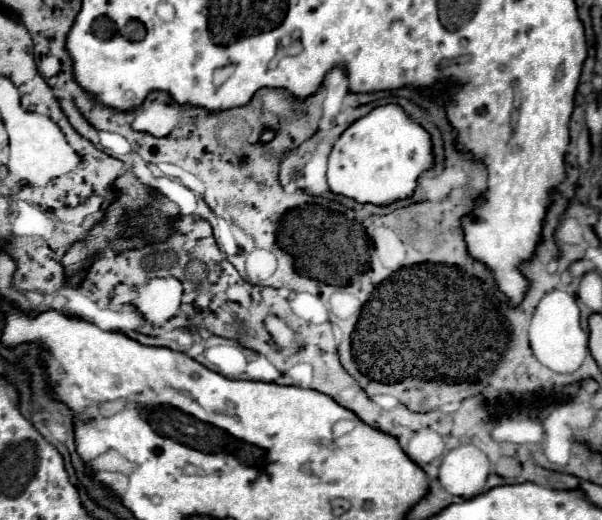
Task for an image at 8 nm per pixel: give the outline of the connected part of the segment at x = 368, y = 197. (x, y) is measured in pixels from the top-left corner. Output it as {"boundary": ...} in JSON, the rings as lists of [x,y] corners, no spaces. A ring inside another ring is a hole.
{"boundary":[[[398,105],[376,107],[366,117],[354,121],[342,133],[342,137],[336,141],[336,145],[332,147],[332,153],[328,157],[328,185],[330,185],[332,193],[340,193],[340,195],[352,197],[358,203],[386,205],[386,203],[392,203],[396,199],[410,197],[414,187],[416,187],[418,175],[424,169],[432,167],[434,159],[432,159],[430,149],[432,149],[430,135],[422,127],[414,125]]]}

